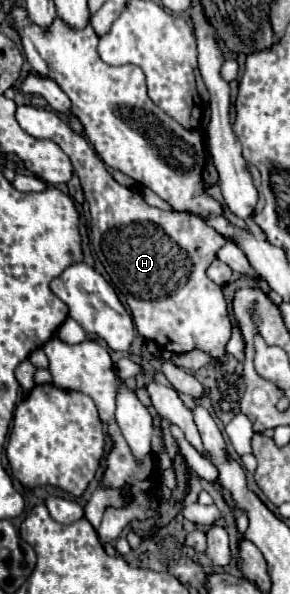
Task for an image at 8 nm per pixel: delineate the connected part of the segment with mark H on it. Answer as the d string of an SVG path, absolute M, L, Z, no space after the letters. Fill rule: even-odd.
M20 104L16 108L16 120L30 136L54 140L72 160L90 204L94 252L106 268L114 288L124 296L138 334L172 354L200 348L210 356L220 358L220 364L224 364L226 356L220 354L230 338L232 322L222 286L212 282L206 276L206 270L218 250L226 244L226 238L194 214L152 208L138 190L120 186L86 138L74 134L58 114Z

